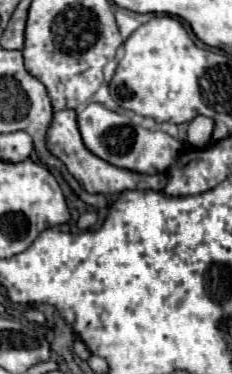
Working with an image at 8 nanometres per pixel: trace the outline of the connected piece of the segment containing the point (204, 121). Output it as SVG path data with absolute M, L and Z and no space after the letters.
M196 116L190 126L188 126L188 144L192 148L204 148L214 132L214 120L206 118L206 116Z

